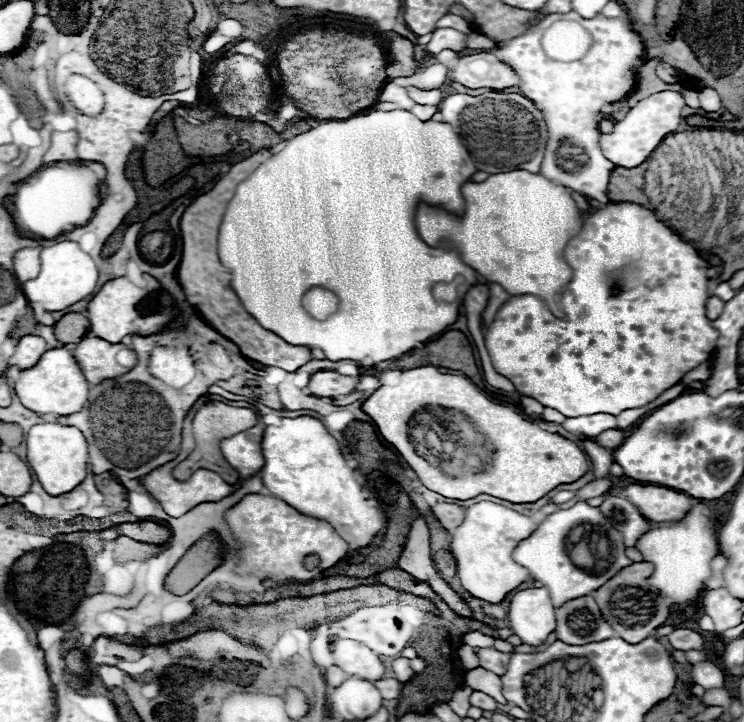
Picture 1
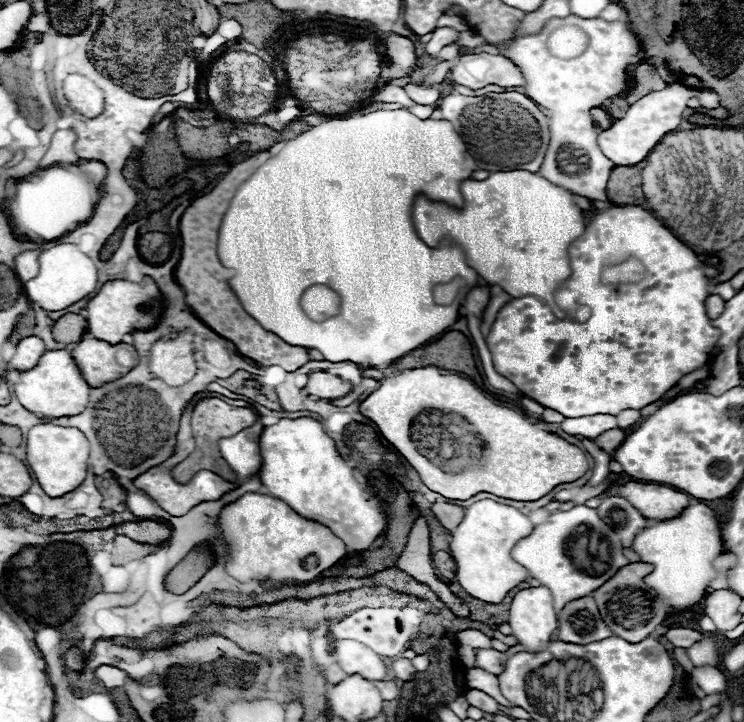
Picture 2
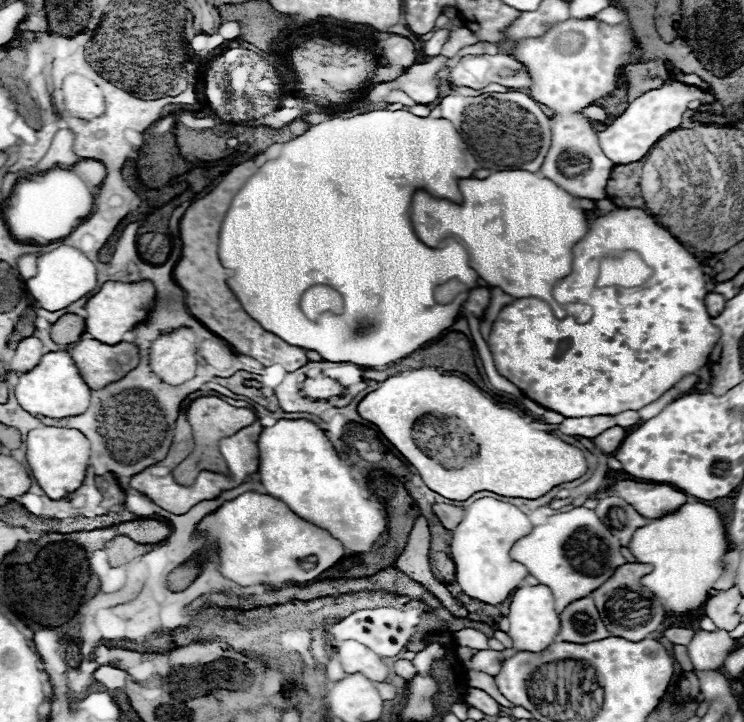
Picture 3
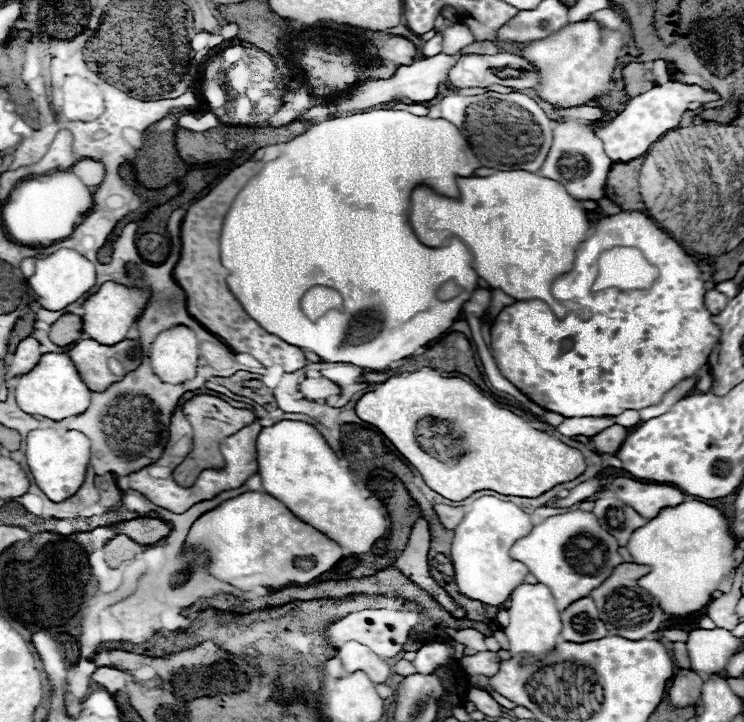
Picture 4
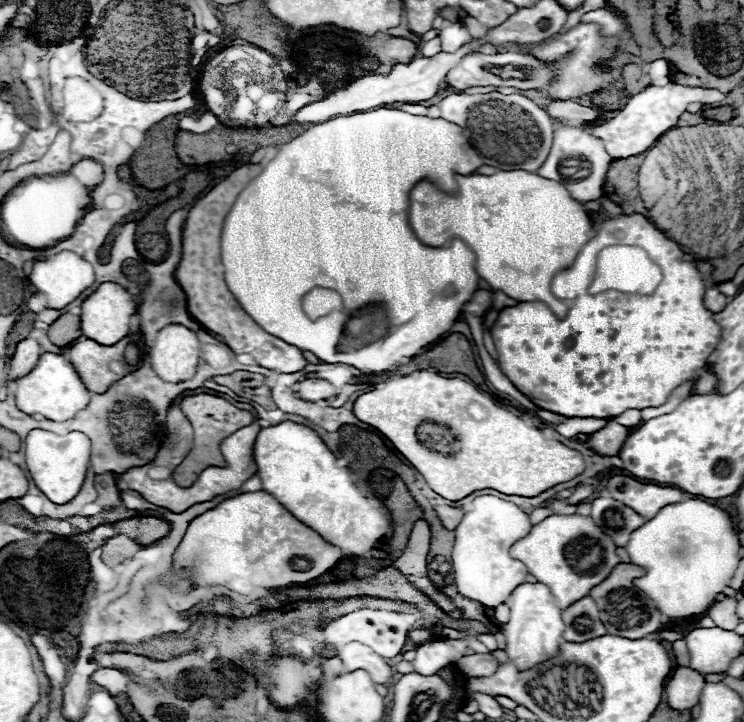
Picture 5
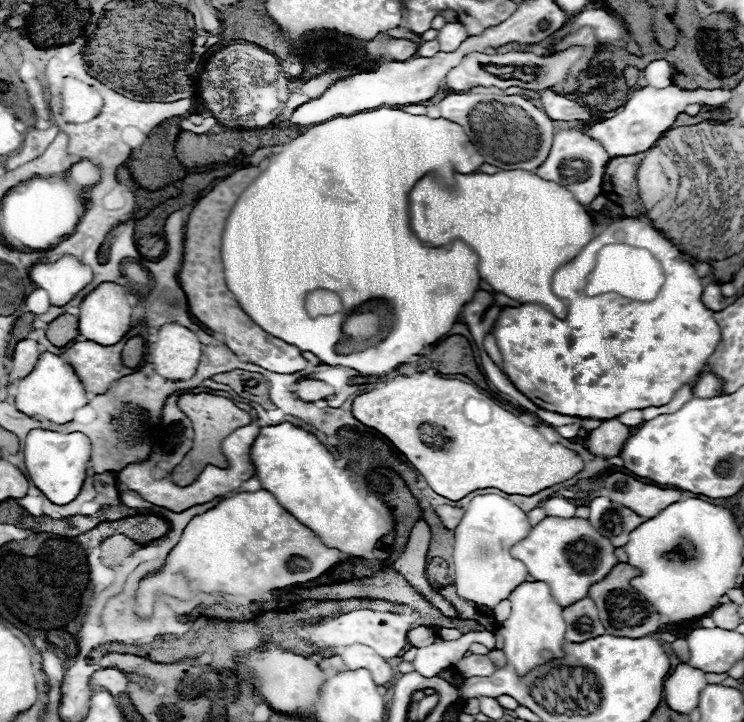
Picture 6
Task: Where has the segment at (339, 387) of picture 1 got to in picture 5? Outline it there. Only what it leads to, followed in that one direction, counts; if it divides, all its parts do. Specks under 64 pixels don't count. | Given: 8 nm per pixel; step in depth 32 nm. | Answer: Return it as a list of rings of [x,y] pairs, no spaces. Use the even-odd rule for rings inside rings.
[[[306,378],[296,386],[296,392],[300,394],[302,400],[308,400],[308,402],[316,402],[316,400],[324,400],[332,394],[330,390],[332,386],[326,382],[326,380],[318,378]]]

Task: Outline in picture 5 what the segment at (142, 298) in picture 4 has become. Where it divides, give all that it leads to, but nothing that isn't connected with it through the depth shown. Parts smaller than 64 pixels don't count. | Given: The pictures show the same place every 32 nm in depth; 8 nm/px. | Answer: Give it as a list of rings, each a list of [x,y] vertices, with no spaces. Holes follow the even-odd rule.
[[[104,282],[82,302],[80,332],[98,344],[112,346],[128,334],[132,312],[132,294],[120,284]]]

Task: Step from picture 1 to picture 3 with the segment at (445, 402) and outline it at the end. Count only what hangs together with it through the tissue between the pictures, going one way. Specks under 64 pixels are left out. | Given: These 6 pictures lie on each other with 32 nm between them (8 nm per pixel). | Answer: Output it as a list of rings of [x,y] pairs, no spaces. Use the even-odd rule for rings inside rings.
[[[436,368],[406,370],[398,376],[390,376],[374,392],[366,394],[356,410],[360,418],[378,426],[378,430],[418,470],[430,490],[448,500],[466,500],[480,490],[512,498],[540,498],[554,486],[580,478],[588,468],[582,450],[548,432],[532,428],[516,412],[496,406],[472,382],[458,376],[442,376]],[[426,414],[458,418],[458,428],[470,436],[470,444],[476,448],[476,454],[468,458],[462,468],[448,470],[416,446],[412,430],[416,420]]]

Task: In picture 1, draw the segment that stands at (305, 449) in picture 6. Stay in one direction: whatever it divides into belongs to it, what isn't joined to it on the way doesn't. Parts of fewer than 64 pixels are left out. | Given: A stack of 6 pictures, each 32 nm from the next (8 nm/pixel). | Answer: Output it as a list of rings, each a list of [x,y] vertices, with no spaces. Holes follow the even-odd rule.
[[[300,416],[300,418],[282,418],[280,424],[276,426],[266,426],[264,436],[262,436],[262,456],[264,456],[264,466],[257,473],[257,476],[264,482],[264,486],[270,490],[274,498],[284,500],[290,504],[294,510],[298,510],[304,516],[312,516],[318,520],[328,522],[338,536],[342,536],[348,544],[350,550],[366,548],[376,534],[386,528],[386,516],[380,508],[374,508],[368,500],[362,498],[360,484],[354,478],[354,470],[346,464],[338,442],[328,434],[324,424],[312,416]]]

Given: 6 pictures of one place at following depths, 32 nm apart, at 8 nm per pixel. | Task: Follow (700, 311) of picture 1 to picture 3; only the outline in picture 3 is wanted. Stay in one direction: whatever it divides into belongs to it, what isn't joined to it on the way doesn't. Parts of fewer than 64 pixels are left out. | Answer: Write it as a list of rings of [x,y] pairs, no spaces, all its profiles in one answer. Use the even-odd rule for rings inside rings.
[[[620,208],[596,218],[590,232],[574,246],[572,272],[552,289],[554,300],[566,310],[564,320],[558,320],[546,302],[538,298],[514,300],[500,310],[488,340],[498,372],[518,386],[524,396],[566,418],[616,416],[624,410],[640,410],[650,402],[656,402],[684,376],[700,370],[720,338],[720,330],[710,322],[712,318],[704,306],[706,280],[701,265],[695,255],[640,208]],[[616,250],[626,252],[620,256],[604,256]]]

